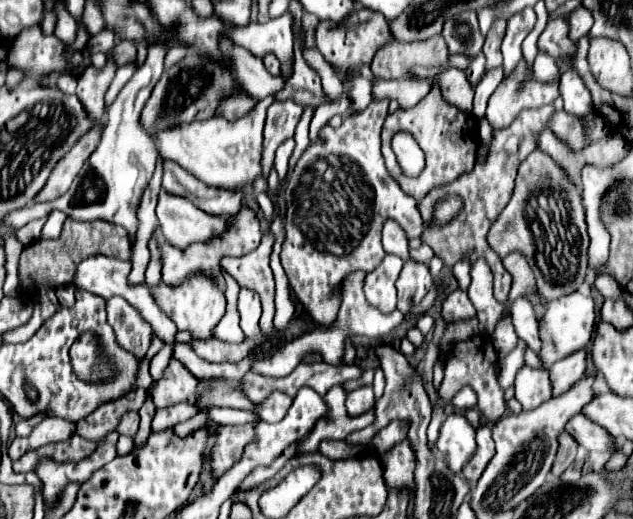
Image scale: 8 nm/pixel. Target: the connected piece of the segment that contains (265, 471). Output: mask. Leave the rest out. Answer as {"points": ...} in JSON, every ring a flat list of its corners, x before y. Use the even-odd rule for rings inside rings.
{"points":[[293,443,293,445,289,445,271,465,267,465,267,467,257,467,257,469,254,469,241,483,241,485,238,487,237,491,240,490,247,490,252,489,253,487,256,487,257,485,260,485,261,483,264,483,267,480,270,480,293,455,295,455,295,451,297,451,297,445,299,443]]}

